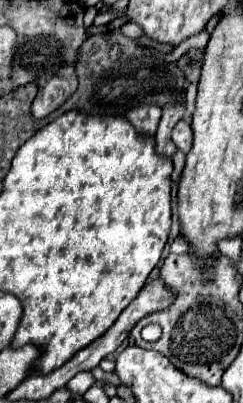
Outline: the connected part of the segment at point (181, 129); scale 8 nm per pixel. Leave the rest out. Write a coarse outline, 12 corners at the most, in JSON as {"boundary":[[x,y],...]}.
{"boundary":[[180,120],[172,140],[184,154],[192,148],[190,122]]}

